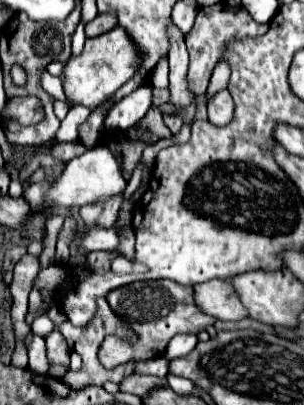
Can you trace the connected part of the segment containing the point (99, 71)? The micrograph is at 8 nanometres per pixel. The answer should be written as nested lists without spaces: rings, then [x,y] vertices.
[[[116,25],[112,31],[98,35],[94,39],[86,39],[84,51],[78,57],[70,57],[64,65],[64,91],[66,99],[72,105],[84,105],[88,109],[94,109],[102,105],[108,97],[112,97],[142,65],[142,53],[120,25]]]

